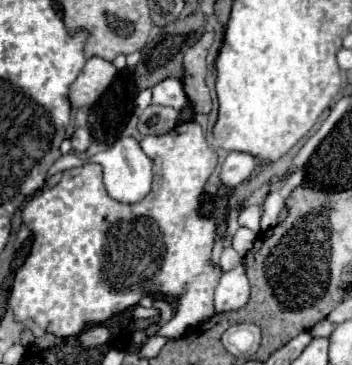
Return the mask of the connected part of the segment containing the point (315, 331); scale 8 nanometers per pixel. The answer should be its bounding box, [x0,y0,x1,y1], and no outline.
[310,319,334,337]

